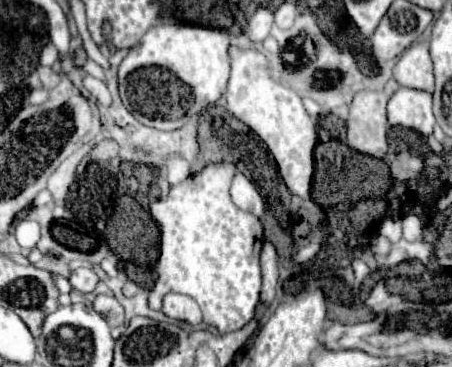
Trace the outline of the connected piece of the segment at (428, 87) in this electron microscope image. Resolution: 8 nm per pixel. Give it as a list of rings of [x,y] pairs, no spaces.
[[[418,41],[412,43],[394,65],[394,79],[402,87],[414,87],[424,91],[434,91],[434,75],[432,75],[432,59],[428,53],[428,45]]]

